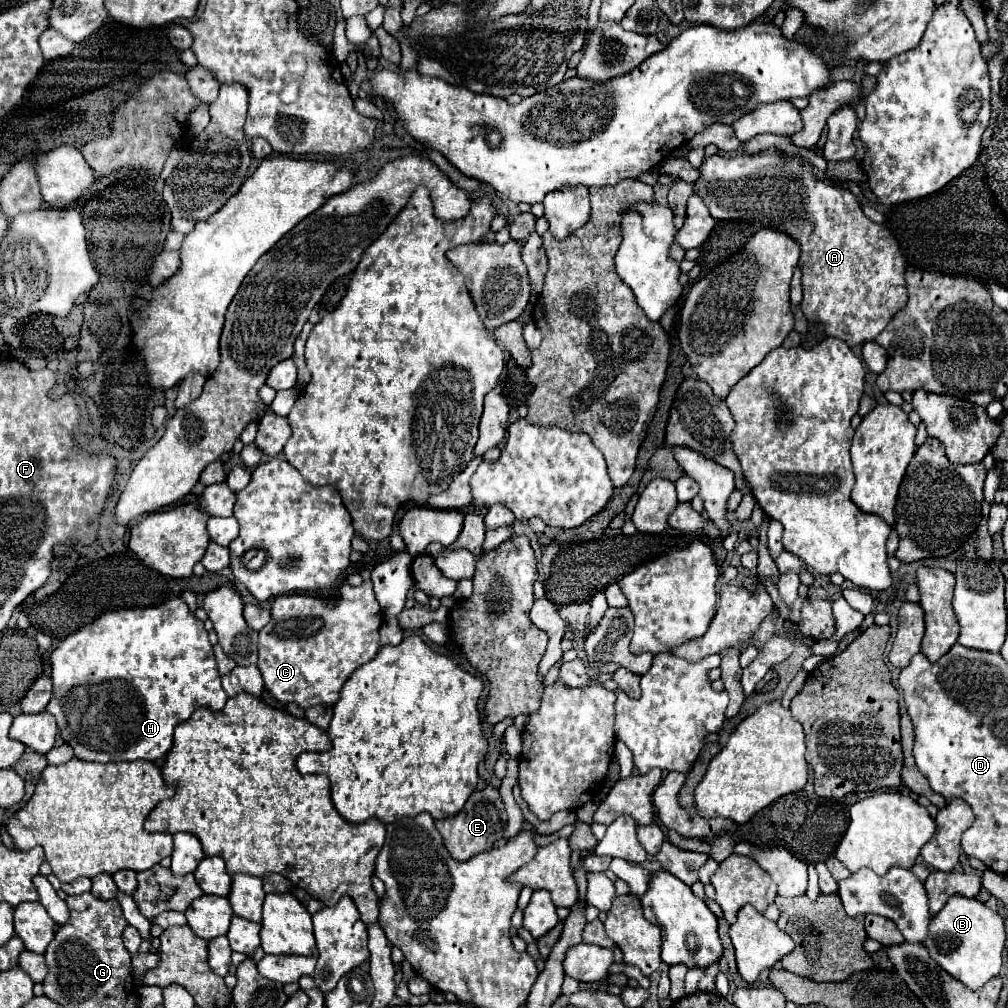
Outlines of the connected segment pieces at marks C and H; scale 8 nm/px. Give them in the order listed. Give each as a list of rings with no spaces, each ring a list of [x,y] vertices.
[[[362,581],[356,587],[340,583],[334,603],[302,593],[274,599],[272,619],[258,633],[258,669],[266,689],[282,705],[298,703],[304,709],[322,703],[334,705],[352,671],[378,653],[380,625],[382,615],[372,581]]]
[[[182,597],[168,599],[156,607],[108,611],[90,625],[68,635],[52,651],[50,661],[54,695],[46,711],[56,717],[60,737],[74,749],[74,755],[84,761],[162,759],[172,749],[172,735],[178,723],[186,721],[198,707],[218,713],[228,699],[220,683],[208,631]]]

